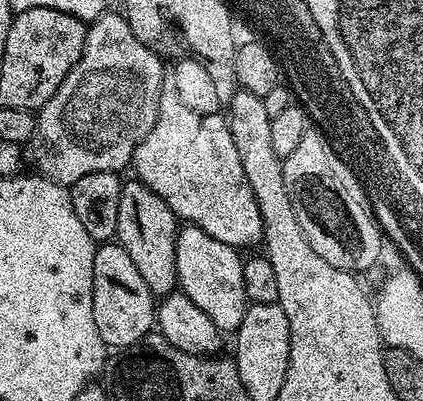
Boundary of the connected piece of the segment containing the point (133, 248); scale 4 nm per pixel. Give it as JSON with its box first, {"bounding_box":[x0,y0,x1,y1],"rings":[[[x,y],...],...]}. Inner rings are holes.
{"bounding_box":[117,177,180,297],"rings":[[[131,177],[123,183],[121,189],[121,205],[117,205],[117,241],[129,253],[133,265],[149,285],[151,294],[156,297],[170,295],[176,290],[177,277],[177,245],[175,239],[179,236],[180,224],[177,222],[173,209],[149,189],[140,179]]]}

